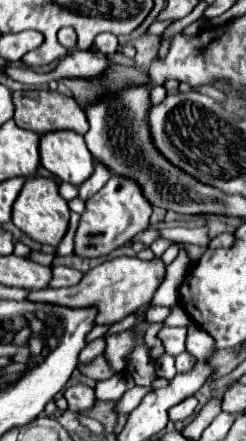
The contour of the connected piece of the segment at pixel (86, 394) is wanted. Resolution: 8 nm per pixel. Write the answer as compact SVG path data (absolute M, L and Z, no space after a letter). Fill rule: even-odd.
M74 384L74 386L66 388L64 398L68 400L68 408L72 412L80 412L84 408L90 408L96 402L94 390L90 386L84 386L84 384Z

